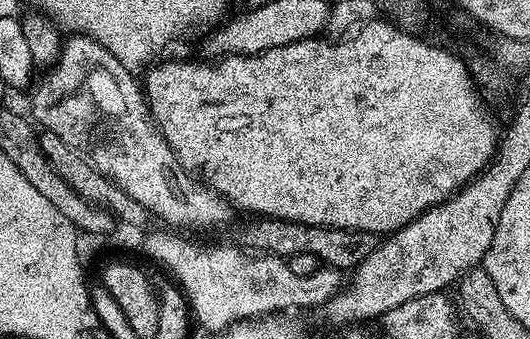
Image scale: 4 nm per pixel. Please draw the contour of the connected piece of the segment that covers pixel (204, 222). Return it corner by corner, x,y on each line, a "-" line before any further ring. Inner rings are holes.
72,36
61,45
60,56
55,62
51,63
48,75
44,79
35,83
32,94
32,114
31,117
37,123
41,122
44,130
52,130
54,136
58,136
58,140
62,140
62,144
66,144
70,148
74,148
74,152
78,152
81,156
88,159
92,166
98,172
102,172
114,184
118,184
118,188
122,188
122,192
126,192
126,196
130,196
134,200
138,200
138,204
142,204
142,208
149,214
157,214
164,222
172,228
180,228
176,226
224,226
231,220
234,215
234,207
231,202
221,198
211,186
205,184
199,177
193,176
174,156
174,152
170,148
170,144
166,144
166,140
162,136
162,132
156,126
156,121
152,119
152,109
148,106
148,99
144,96
143,85
138,81
137,75
133,71
128,70
123,64
112,55
109,50
102,48
102,44
98,44
95,40
87,36

